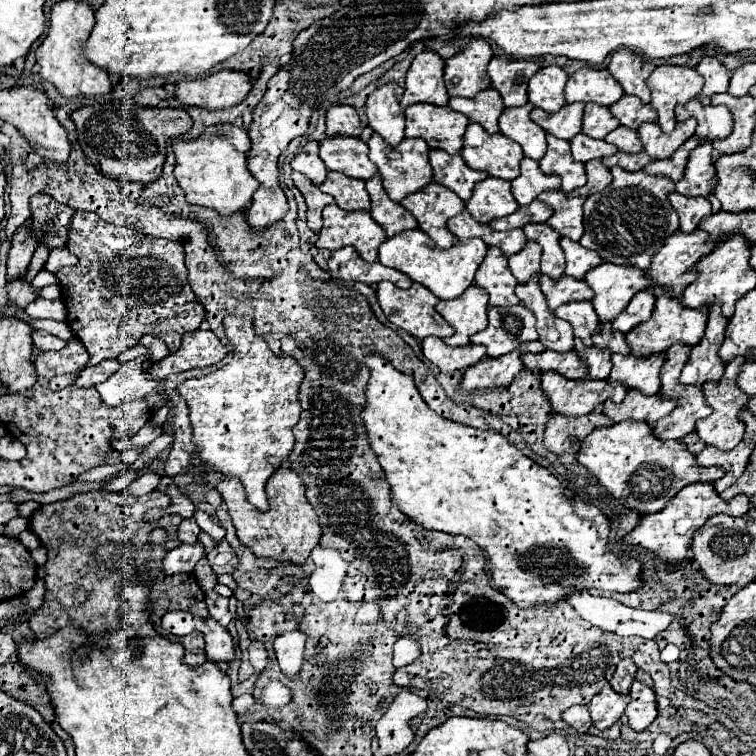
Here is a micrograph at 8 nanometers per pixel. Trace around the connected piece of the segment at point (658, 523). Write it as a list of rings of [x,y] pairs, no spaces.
[[[707,482],[689,484],[683,490],[679,490],[661,512],[643,516],[641,522],[623,538],[623,542],[629,546],[643,546],[665,562],[683,562],[691,546],[695,530],[699,530],[711,516],[721,514],[721,512],[729,516],[743,516],[747,514],[747,510],[749,510],[747,496],[735,496],[733,500],[721,500],[719,494],[713,490],[713,484],[707,484]]]

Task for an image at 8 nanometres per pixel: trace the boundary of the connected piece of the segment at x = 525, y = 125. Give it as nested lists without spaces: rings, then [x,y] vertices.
[[[531,104],[519,108],[505,108],[503,114],[499,116],[499,128],[503,136],[521,144],[527,158],[539,162],[545,156],[547,142],[545,142],[545,130],[541,130],[541,126],[537,126],[529,118],[531,110],[533,110]]]

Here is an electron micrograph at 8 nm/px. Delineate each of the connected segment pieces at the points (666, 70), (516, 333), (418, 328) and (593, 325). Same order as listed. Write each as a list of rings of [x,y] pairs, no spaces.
[[[657,66],[653,70],[653,74],[647,78],[647,86],[651,90],[651,108],[657,110],[659,118],[657,124],[663,132],[671,132],[677,124],[675,120],[675,106],[677,104],[687,104],[691,98],[699,96],[701,88],[703,88],[703,78],[695,72],[695,68],[687,68],[687,66]]]
[[[509,306],[501,310],[489,308],[489,326],[473,334],[471,344],[485,346],[487,358],[499,358],[531,340],[537,340],[533,314],[525,306]]]
[[[381,282],[377,286],[377,300],[381,304],[381,310],[385,312],[387,320],[399,328],[403,328],[405,332],[409,332],[413,338],[417,340],[423,340],[427,336],[439,336],[439,338],[445,338],[445,336],[451,336],[453,334],[453,328],[437,314],[435,306],[437,306],[437,298],[421,284],[415,284],[407,290],[401,290],[397,288],[395,284],[391,282]]]
[[[571,302],[565,306],[559,306],[555,310],[555,316],[561,320],[567,320],[573,326],[575,338],[579,338],[585,346],[591,346],[591,336],[599,330],[599,318],[591,306],[591,302]]]

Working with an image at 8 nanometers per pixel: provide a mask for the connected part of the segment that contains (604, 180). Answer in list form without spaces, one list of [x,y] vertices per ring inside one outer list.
[[[593,160],[585,164],[585,172],[587,172],[587,184],[583,188],[573,190],[569,196],[591,196],[595,192],[601,192],[603,188],[607,188],[611,184],[611,172],[603,166],[601,160]]]

